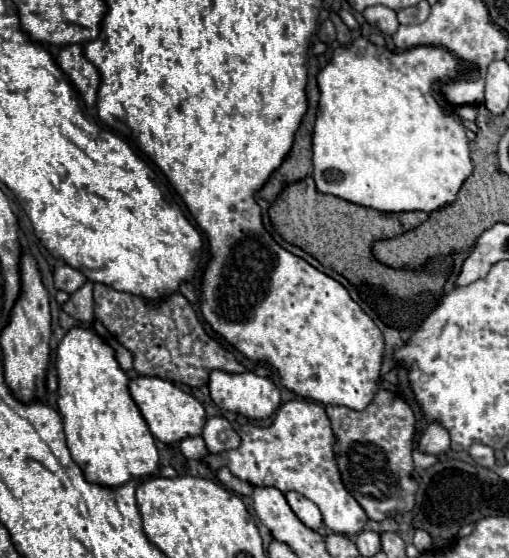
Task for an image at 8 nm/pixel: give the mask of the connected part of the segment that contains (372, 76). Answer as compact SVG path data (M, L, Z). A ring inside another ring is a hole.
M357 37L349 47L335 49L327 67L317 75L321 91L313 131L313 179L317 189L387 213L431 213L449 205L463 181L471 175L471 157L467 153L469 139L465 127L447 115L431 95L433 83L445 77L445 69L463 69L463 75L471 75L473 71L447 49L439 47L413 47L403 53L393 53L387 47L371 43L367 37Z

